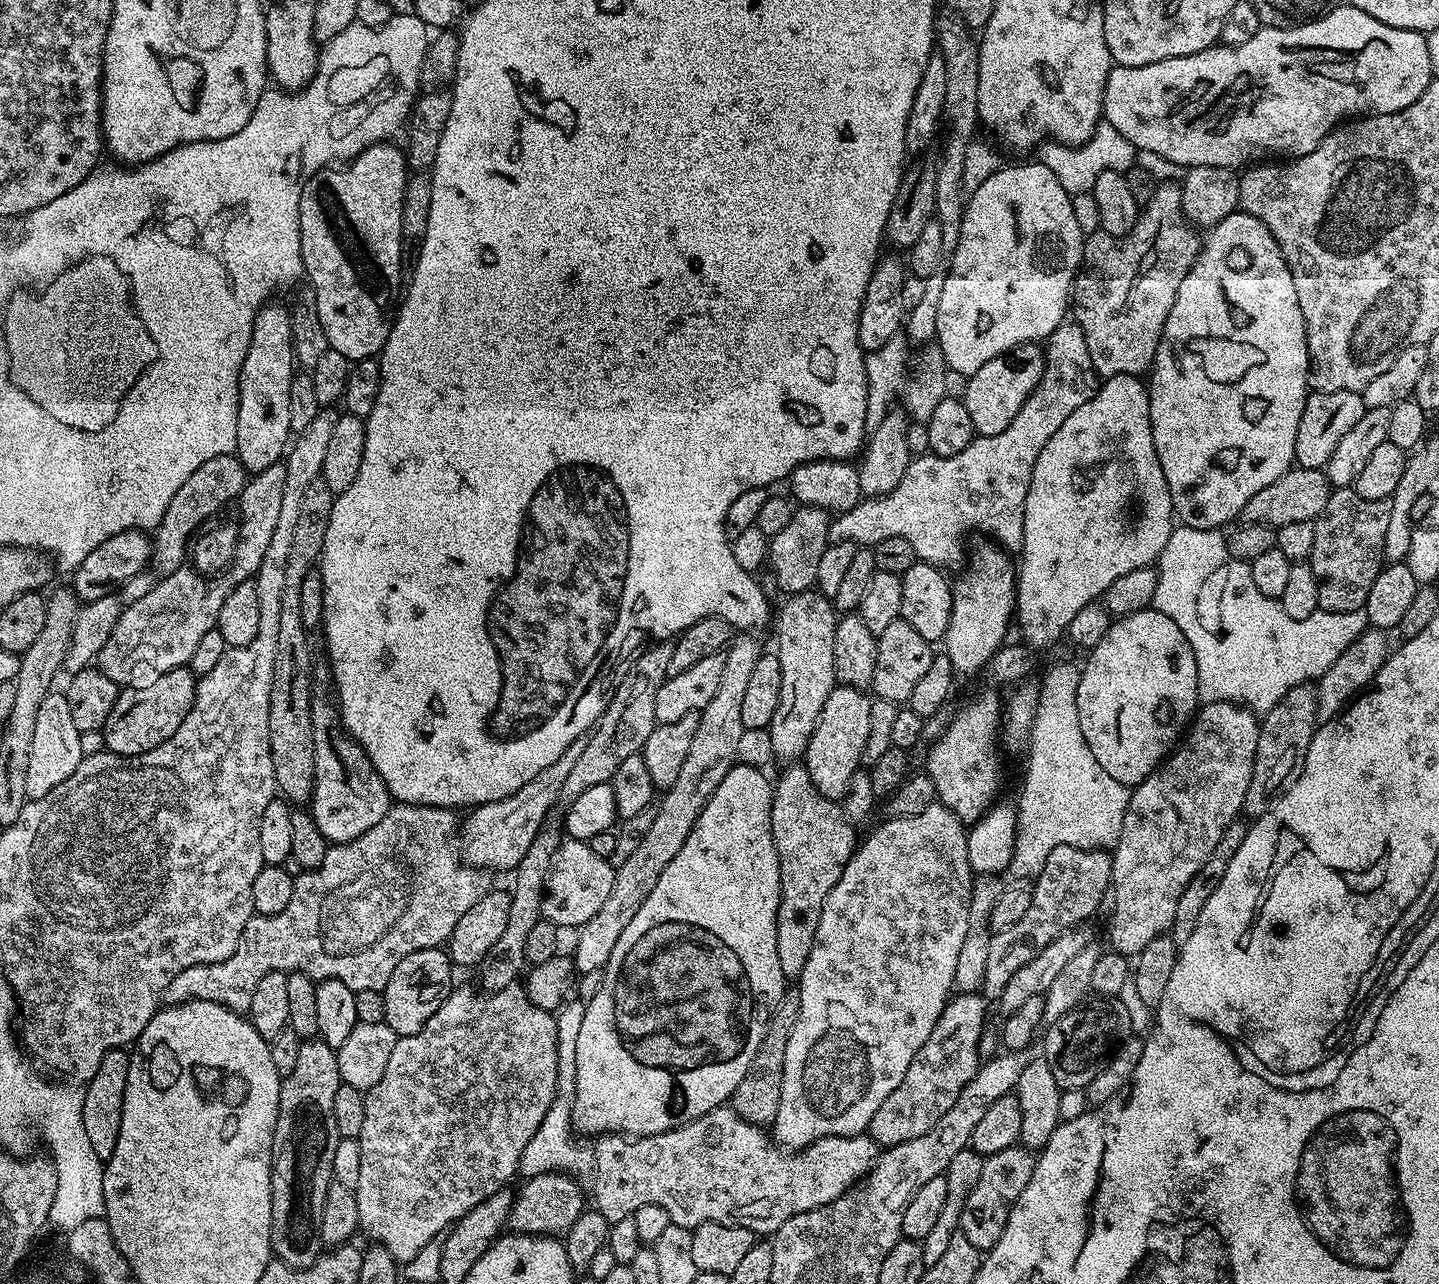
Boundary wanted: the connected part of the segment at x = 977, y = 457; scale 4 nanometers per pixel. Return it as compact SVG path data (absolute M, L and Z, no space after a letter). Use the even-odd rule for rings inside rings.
M1075 322L1058 325L1044 348L1043 378L1030 398L1026 398L1022 410L1014 414L1014 422L1010 422L1002 434L977 436L970 446L966 446L966 450L962 450L962 454L915 457L906 474L902 474L902 482L898 482L890 494L864 498L849 512L839 513L829 523L829 541L834 544L852 542L857 546L875 546L886 538L906 538L906 542L914 546L917 561L934 564L941 570L947 569L947 564L960 552L960 539L964 536L964 528L960 524L976 524L980 532L993 532L1005 549L1019 549L1024 543L1024 507L1026 494L1030 490L1030 478L1034 474L1034 462L1038 462L1042 446L1054 438L1054 430L1058 430L1058 426L1062 426L1062 422L1066 422L1066 418L1082 406L1082 402L1090 402L1101 383L1101 377L1094 370L1094 362L1090 362L1090 350L1086 350L1086 334L1082 334L1082 326Z

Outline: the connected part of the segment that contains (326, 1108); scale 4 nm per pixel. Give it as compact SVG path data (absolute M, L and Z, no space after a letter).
M308 1038L301 1043L298 1050L298 1058L294 1061L294 1070L283 1077L280 1081L280 1101L278 1102L278 1118L276 1119L276 1129L272 1139L272 1251L275 1259L289 1264L292 1268L309 1268L314 1266L314 1262L322 1255L322 1245L320 1242L320 1231L322 1230L322 1202L326 1202L326 1190L334 1183L332 1178L332 1167L334 1166L334 1150L338 1150L338 1142L341 1136L338 1134L338 1126L334 1122L334 1094L338 1094L338 1086L341 1083L338 1074L338 1058L336 1049L331 1048L324 1040L319 1038Z

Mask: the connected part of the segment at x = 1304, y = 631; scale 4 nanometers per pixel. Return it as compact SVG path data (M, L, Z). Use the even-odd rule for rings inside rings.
M1173 527L1170 538L1166 542L1166 546L1160 555L1158 571L1160 577L1158 578L1158 587L1154 590L1152 608L1157 612L1166 614L1166 618L1170 618L1170 622L1174 622L1174 626L1178 626L1178 630L1182 630L1186 642L1190 642L1190 650L1194 650L1194 662L1198 666L1198 697L1204 704L1213 704L1214 702L1242 704L1246 708L1251 708L1252 711L1257 714L1263 714L1270 711L1274 706L1278 706L1278 702L1291 688L1297 688L1300 684L1316 682L1316 679L1321 675L1320 684L1317 683L1315 685L1316 714L1321 721L1331 720L1332 717L1339 716L1340 713L1344 711L1346 705L1357 693L1367 689L1369 685L1371 685L1372 681L1376 679L1378 670L1386 663L1390 655L1388 640L1384 637L1387 635L1385 635L1383 631L1367 630L1368 632L1364 632L1364 628L1367 629L1369 627L1369 622L1368 615L1364 612L1363 608L1350 610L1346 614L1322 612L1318 610L1314 614L1310 614L1310 618L1302 618L1301 620L1290 618L1290 614L1286 614L1286 610L1282 610L1279 600L1271 600L1269 596L1262 594L1262 590L1258 590L1258 586L1254 586L1251 567L1249 567L1245 561L1236 560L1232 557L1223 531L1214 528Z

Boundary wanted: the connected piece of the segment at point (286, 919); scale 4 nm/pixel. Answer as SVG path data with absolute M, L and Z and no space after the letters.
M393 803L382 818L382 822L378 822L378 826L366 830L366 834L362 834L350 842L331 845L328 853L325 854L315 870L301 871L299 873L301 876L295 877L294 894L290 898L290 906L286 906L286 910L273 916L253 915L252 919L246 922L246 930L242 930L242 938L238 938L238 950L234 950L234 954L230 954L230 958L213 964L190 966L186 970L182 970L182 974L174 974L170 986L166 986L164 991L163 1003L171 1006L184 1004L188 1000L209 1000L226 1006L232 1012L246 1014L250 1010L250 998L254 998L254 986L258 986L258 982L262 982L262 978L266 978L266 974L271 972L301 972L317 982L341 980L346 982L346 986L350 986L350 990L354 993L362 990L383 992L386 982L390 982L390 974L394 974L394 966L398 966L398 962L402 962L402 958L406 958L406 954L414 954L423 948L441 947L452 937L454 926L458 926L458 918L462 918L462 914L466 914L466 910L470 910L470 906L474 906L474 902L478 902L478 898L482 898L493 887L492 880L488 877L491 875L485 869L462 866L458 843L458 818L456 820L456 816L457 813L450 808L431 808L425 804Z

